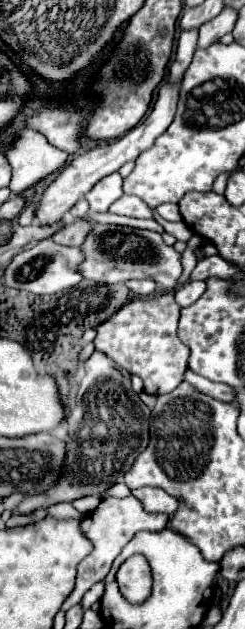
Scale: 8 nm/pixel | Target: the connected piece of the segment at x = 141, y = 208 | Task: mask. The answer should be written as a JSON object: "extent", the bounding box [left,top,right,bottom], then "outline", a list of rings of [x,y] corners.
{"extent":[109,194,153,218],"outline":[[[123,194],[119,200],[115,200],[109,206],[109,212],[123,214],[123,216],[133,216],[133,218],[153,218],[151,208],[141,198],[127,196],[127,194]]]}

